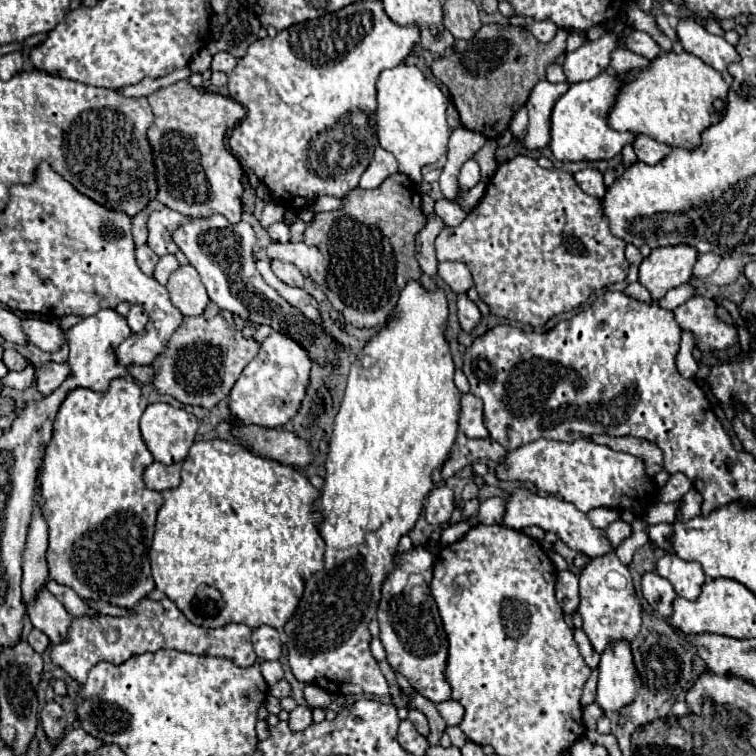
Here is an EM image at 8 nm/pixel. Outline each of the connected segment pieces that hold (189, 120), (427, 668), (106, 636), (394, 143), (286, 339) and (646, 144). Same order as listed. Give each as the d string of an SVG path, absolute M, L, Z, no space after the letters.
M189 80L155 90L149 94L149 106L155 114L147 130L157 180L155 200L191 218L223 214L231 224L237 224L243 212L241 196L245 172L227 148L227 132L245 118L243 106L221 94L195 88Z
M413 548L411 552L395 556L395 570L381 588L377 620L381 628L379 638L387 652L387 662L393 666L393 670L403 674L411 686L431 702L443 702L451 698L451 686L445 678L449 642L437 612L437 604L429 592L433 560L435 558L427 548Z
M143 598L133 608L129 608L129 616L79 616L69 624L67 638L61 644L51 646L53 664L61 666L67 674L71 674L79 684L87 680L87 672L101 660L111 664L121 664L135 654L157 652L157 650L179 650L189 654L205 654L205 656L221 656L233 660L233 664L241 668L249 668L257 662L257 656L251 646L251 628L245 624L227 624L221 628L203 628L187 622L181 610L169 600L163 598L159 602L151 598Z
M399 64L381 72L377 80L377 138L379 146L399 162L399 172L421 182L421 168L435 164L447 152L451 130L447 126L447 96L435 80L417 66Z
M269 334L261 344L259 354L247 364L229 394L229 410L233 418L241 424L257 424L263 428L277 428L287 424L297 414L305 398L311 364L313 362L309 352L289 334Z
M639 134L635 138L633 148L635 148L637 160L645 162L645 164L657 164L671 152L671 146L661 144L661 142L657 142L657 140L653 140L653 138L645 136L645 134Z

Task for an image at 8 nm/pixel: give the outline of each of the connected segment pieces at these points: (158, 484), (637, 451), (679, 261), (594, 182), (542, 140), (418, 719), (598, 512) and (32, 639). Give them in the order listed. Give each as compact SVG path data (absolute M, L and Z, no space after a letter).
M153 462L151 466L147 466L147 470L143 474L143 480L145 480L145 486L149 490L163 492L167 488L177 488L179 486L179 472L181 472L181 464L165 466L161 462Z
M595 434L591 438L595 444L603 444L603 446L609 446L611 450L617 450L617 452L627 452L627 454L633 454L637 458L641 458L645 462L645 472L649 476L655 476L657 472L663 470L663 456L661 456L661 450L659 446L655 446L653 442L647 442L647 440L641 440L641 438L633 438L633 436L623 436L623 438L613 438L613 436L599 436Z
M689 244L655 248L639 266L639 282L657 300L667 290L687 284L693 278L697 256L697 250Z
M585 168L581 172L575 174L577 184L581 186L581 190L589 196L595 198L603 198L605 196L605 182L603 182L603 174L595 168Z
M547 80L539 82L533 88L533 92L531 92L531 96L529 96L529 100L525 104L525 108L529 112L527 132L521 138L517 138L511 130L505 130L499 136L497 144L499 146L509 146L511 142L515 142L517 146L527 148L527 150L541 150L541 148L545 148L549 144L549 140L551 140L551 134L549 134L551 108L557 102L557 98L563 96L569 90L569 86L571 86L569 82L559 82L559 84L551 84Z
M415 708L409 710L409 720L415 724L415 728L423 734L423 736L429 736L429 724L427 724L427 716Z
M595 508L595 510L589 510L589 512L587 512L587 518L589 518L589 522L591 522L595 528L605 528L605 526L611 524L617 516L619 516L617 510L611 510L611 508Z
M33 628L31 630L31 634L29 634L29 638L27 638L27 642L37 650L37 652L45 652L47 648L49 648L49 636L47 634L43 634L43 632L39 632L37 628Z

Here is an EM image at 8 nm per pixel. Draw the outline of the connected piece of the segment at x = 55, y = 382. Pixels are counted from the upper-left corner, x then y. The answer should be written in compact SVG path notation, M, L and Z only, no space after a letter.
M47 362L37 370L37 390L45 396L49 396L51 392L55 392L67 378L71 376L71 368L67 362L63 364L55 364L55 362Z

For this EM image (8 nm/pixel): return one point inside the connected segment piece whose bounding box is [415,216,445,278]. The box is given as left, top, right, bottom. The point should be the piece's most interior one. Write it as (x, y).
(425, 239)

